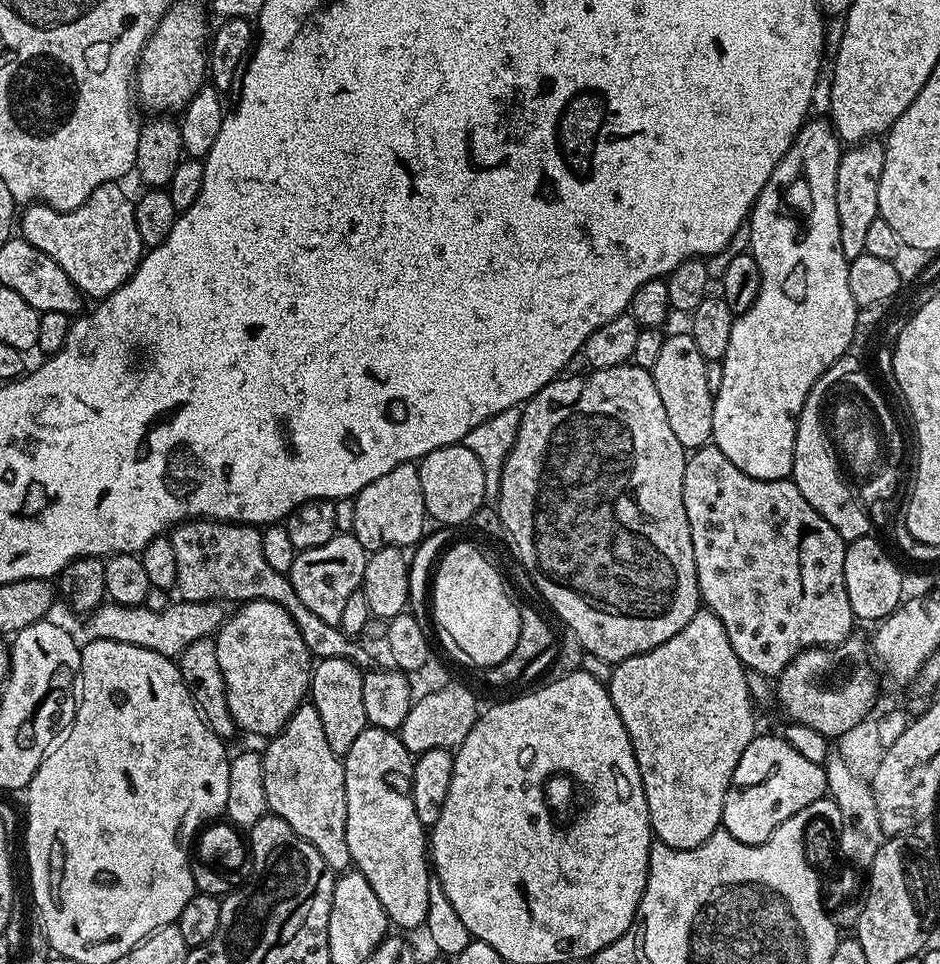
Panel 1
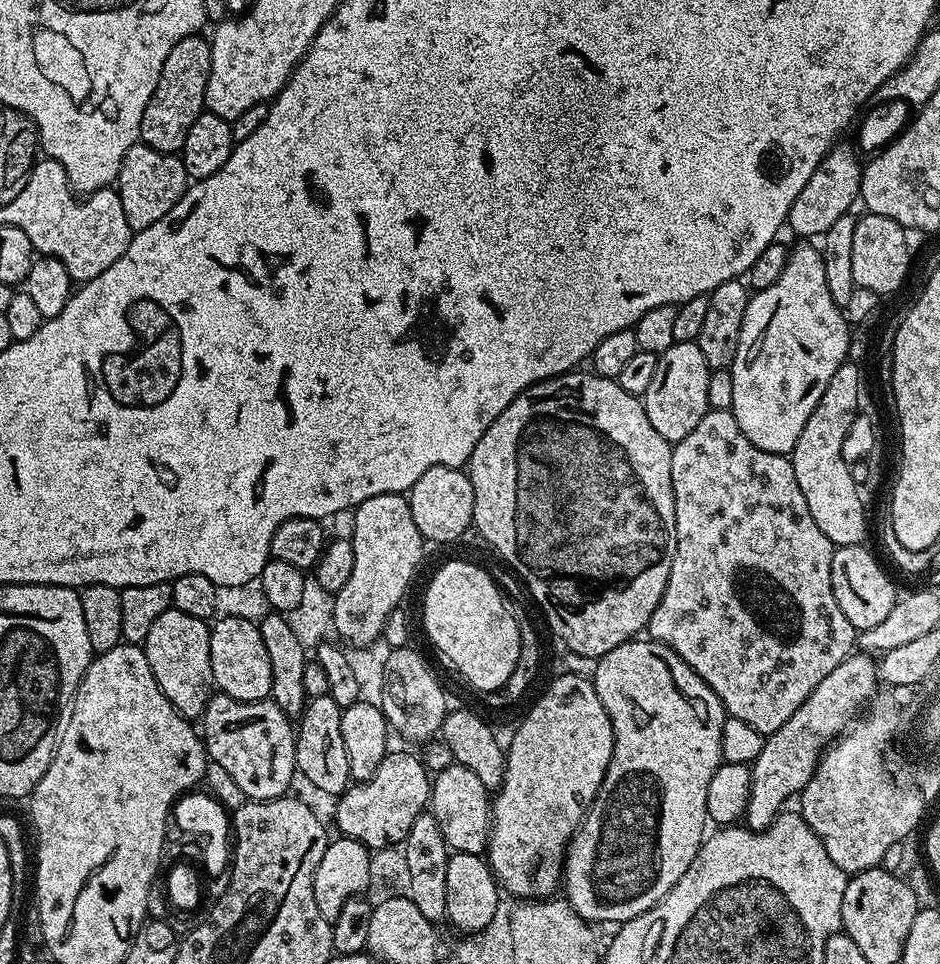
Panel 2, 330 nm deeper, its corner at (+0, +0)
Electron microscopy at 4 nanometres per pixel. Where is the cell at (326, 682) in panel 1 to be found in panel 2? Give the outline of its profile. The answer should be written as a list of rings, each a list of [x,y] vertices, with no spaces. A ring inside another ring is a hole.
[[[313,696],[298,717],[296,733],[296,771],[305,776],[320,792],[339,797],[350,786],[350,762],[346,758],[346,742],[342,742],[342,718],[338,702],[332,696]]]

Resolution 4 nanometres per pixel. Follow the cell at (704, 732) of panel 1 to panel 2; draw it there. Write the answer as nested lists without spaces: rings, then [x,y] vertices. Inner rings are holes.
[[[633,638],[622,646],[614,646],[605,656],[596,661],[596,672],[590,677],[592,685],[596,687],[598,698],[606,710],[612,723],[612,761],[604,775],[602,786],[592,800],[592,807],[588,809],[582,820],[584,832],[580,832],[568,844],[568,857],[562,860],[562,892],[568,905],[576,911],[582,919],[589,922],[596,920],[616,920],[623,922],[649,912],[669,892],[670,889],[686,874],[686,870],[700,853],[700,846],[706,839],[704,827],[709,827],[708,811],[706,810],[706,792],[710,790],[710,778],[719,770],[722,763],[720,747],[722,746],[722,730],[726,713],[724,704],[710,690],[710,686],[702,677],[689,666],[670,646],[651,638]]]

